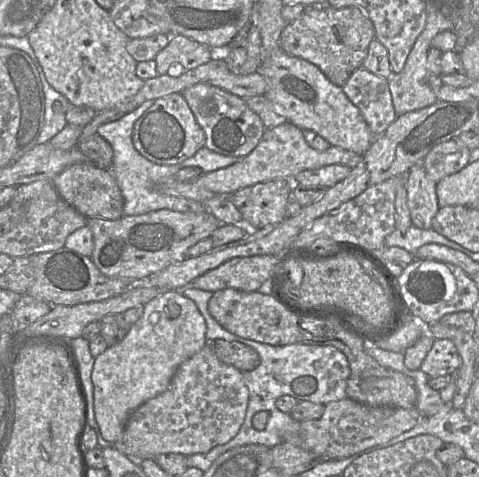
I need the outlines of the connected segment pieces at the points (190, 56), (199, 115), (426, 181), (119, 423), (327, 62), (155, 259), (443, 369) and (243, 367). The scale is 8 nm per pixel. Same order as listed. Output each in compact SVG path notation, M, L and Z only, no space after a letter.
M171 35L167 46L154 58L160 76L167 75L173 66L180 65L186 72L211 59L211 48L182 35Z
M197 83L181 92L205 133L205 147L225 156L245 157L259 143L266 128L260 117L249 109L244 99L226 90Z
M423 162L410 168L405 175L405 187L412 225L420 229L430 229L440 207L436 182L427 176Z
M181 290L162 292L143 306L143 315L124 339L94 360L94 412L104 440L115 443L120 439L130 414L169 387L179 366L207 344L205 334L202 314Z
M329 5L314 7L305 11L294 21L287 23L280 37L280 48L287 54L298 57L317 66L334 85L342 87L352 73L362 66L368 54L371 41L375 39L373 22L359 7L334 8Z
M170 209L141 215L122 216L117 220L88 218L94 249L90 257L99 271L107 277L137 282L170 265L181 263L188 250L197 242L210 238L220 223L208 212L181 213Z
M435 339L419 369L431 377L456 374L461 357L448 339Z
M222 339L209 343L222 362L234 366L241 372L252 371L260 364L257 351L242 343Z

